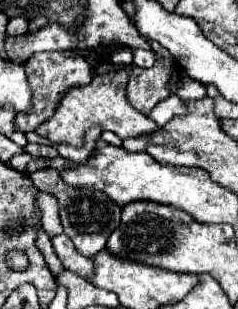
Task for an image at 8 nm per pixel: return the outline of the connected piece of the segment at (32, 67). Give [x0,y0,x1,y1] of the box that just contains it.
[16,50,92,132]

